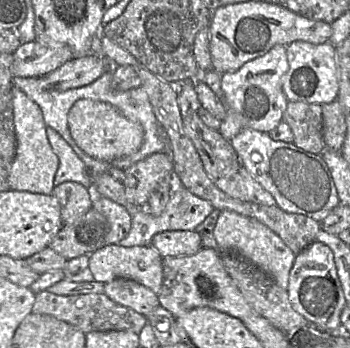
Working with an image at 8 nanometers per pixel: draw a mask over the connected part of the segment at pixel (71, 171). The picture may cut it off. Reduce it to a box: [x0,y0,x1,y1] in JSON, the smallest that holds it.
[46,127,94,188]

